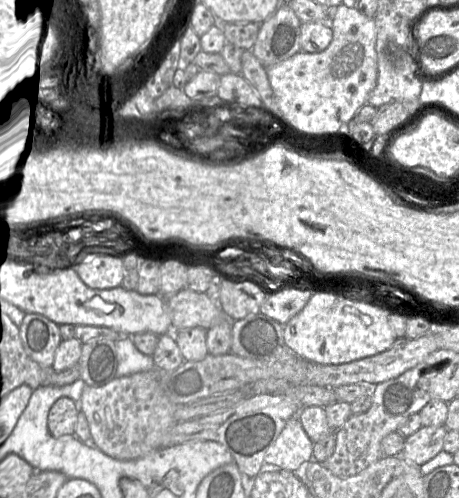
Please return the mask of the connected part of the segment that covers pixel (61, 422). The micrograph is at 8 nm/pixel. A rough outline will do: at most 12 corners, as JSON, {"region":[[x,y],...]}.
{"region":[[59,398],[48,413],[53,438],[74,435],[78,402]]}

